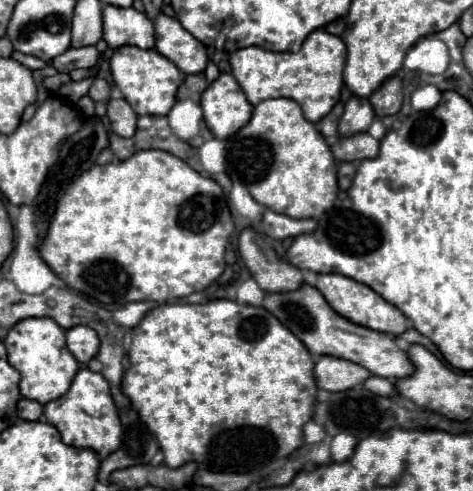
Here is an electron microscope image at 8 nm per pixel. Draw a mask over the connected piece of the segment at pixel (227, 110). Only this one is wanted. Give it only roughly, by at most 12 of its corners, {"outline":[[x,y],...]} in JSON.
{"outline":[[230,73],[202,93],[204,121],[216,139],[238,133],[252,105]]}

